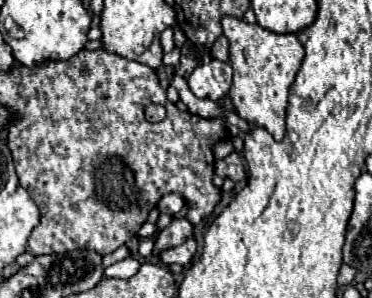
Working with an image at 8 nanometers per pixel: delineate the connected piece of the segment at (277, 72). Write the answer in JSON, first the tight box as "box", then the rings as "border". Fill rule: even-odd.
{"box":[223,16,305,140],"border":[[[225,16],[223,32],[229,40],[231,66],[233,66],[233,84],[229,98],[237,114],[253,126],[265,128],[275,140],[285,136],[285,108],[289,86],[295,80],[295,74],[303,62],[305,48],[295,34],[275,34],[259,24],[247,24],[239,18]]]}

